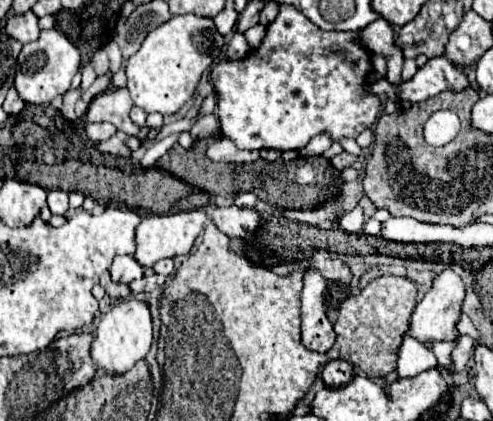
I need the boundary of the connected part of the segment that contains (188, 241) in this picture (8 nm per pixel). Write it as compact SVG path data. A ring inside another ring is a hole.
M188 210L188 212L174 212L174 214L150 214L142 218L142 222L136 228L136 252L134 260L144 266L152 268L162 258L174 258L180 254L188 254L196 236L204 230L206 212L204 210Z

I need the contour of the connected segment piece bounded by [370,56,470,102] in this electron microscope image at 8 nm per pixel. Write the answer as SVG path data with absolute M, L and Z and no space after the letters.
M436 56L430 58L410 80L402 80L400 84L390 84L386 78L374 82L370 90L374 94L386 94L390 100L406 100L406 102L422 102L428 100L444 90L466 90L468 78L466 74L458 74L458 68L446 58L446 56Z

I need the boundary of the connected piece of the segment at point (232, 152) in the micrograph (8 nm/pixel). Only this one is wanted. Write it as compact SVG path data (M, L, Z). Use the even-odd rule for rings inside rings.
M226 136L218 138L206 148L206 156L214 162L254 162L260 158L258 150L240 150Z

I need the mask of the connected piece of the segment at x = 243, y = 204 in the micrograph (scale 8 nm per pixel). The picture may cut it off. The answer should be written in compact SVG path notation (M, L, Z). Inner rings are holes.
M244 192L244 194L238 194L238 196L234 198L234 204L240 206L240 208L254 208L256 202L258 202L258 198L256 198L256 194L252 194L252 192Z

